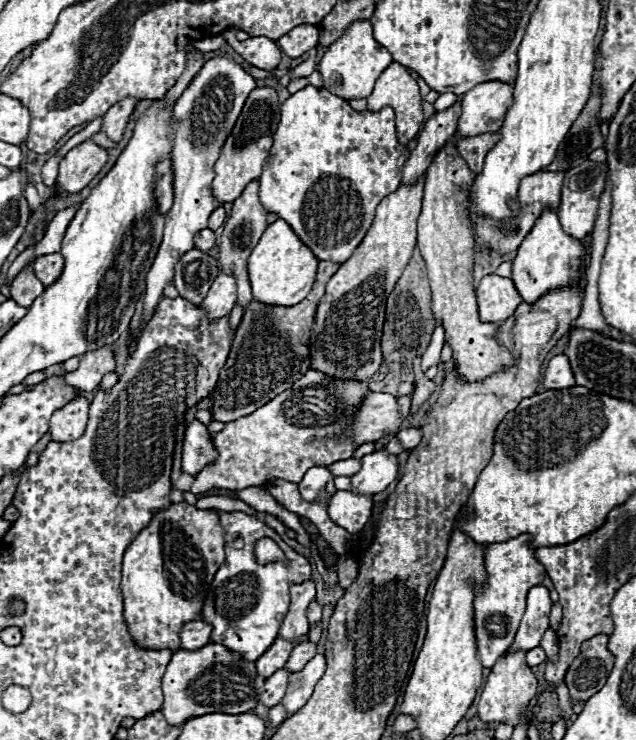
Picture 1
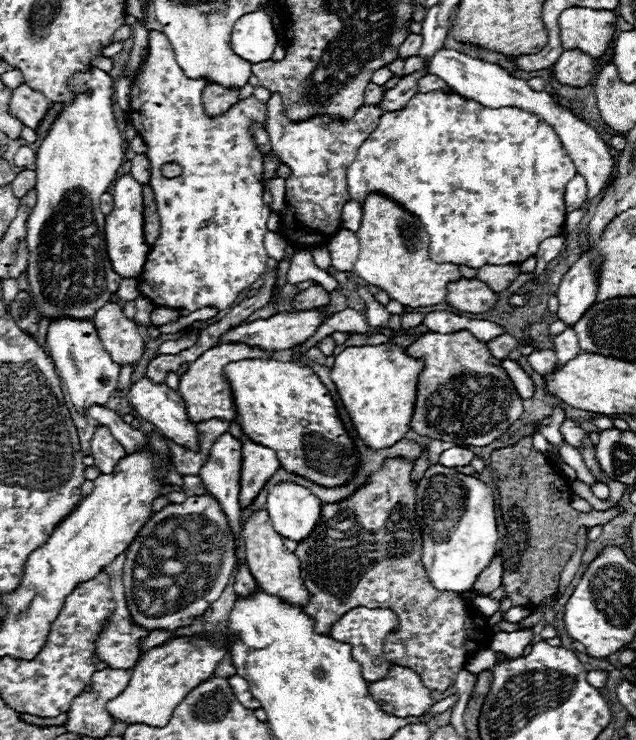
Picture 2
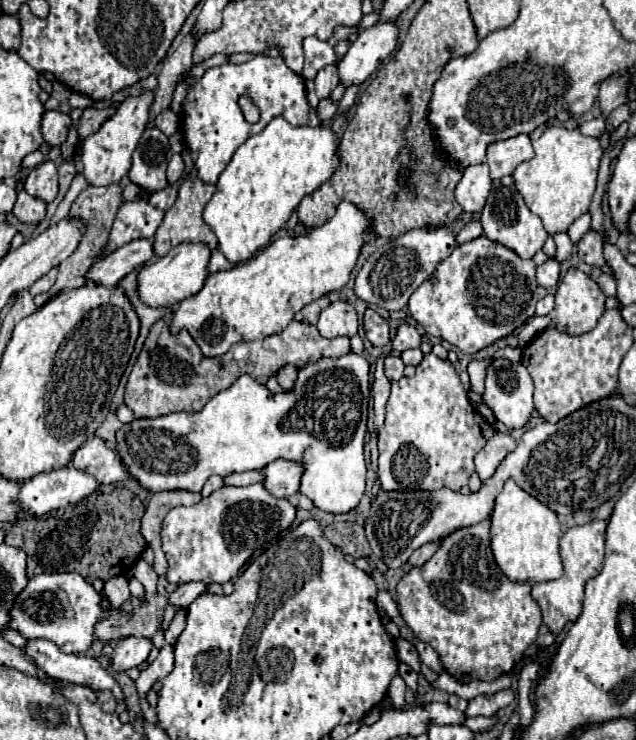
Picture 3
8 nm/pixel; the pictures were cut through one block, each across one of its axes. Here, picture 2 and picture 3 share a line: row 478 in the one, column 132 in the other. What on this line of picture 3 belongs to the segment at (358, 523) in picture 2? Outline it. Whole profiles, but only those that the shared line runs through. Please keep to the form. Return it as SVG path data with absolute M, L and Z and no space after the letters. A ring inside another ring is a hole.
M160 318L152 324L142 352L128 376L124 402L134 412L134 418L156 418L182 410L200 412L212 396L230 388L242 374L250 374L256 382L266 384L268 378L286 364L302 368L312 360L320 360L320 356L344 356L348 352L348 338L342 336L326 340L318 334L316 326L292 320L280 334L272 334L254 342L238 342L224 356L206 358L186 330L172 334L166 320ZM136 370L140 372L136 374Z

